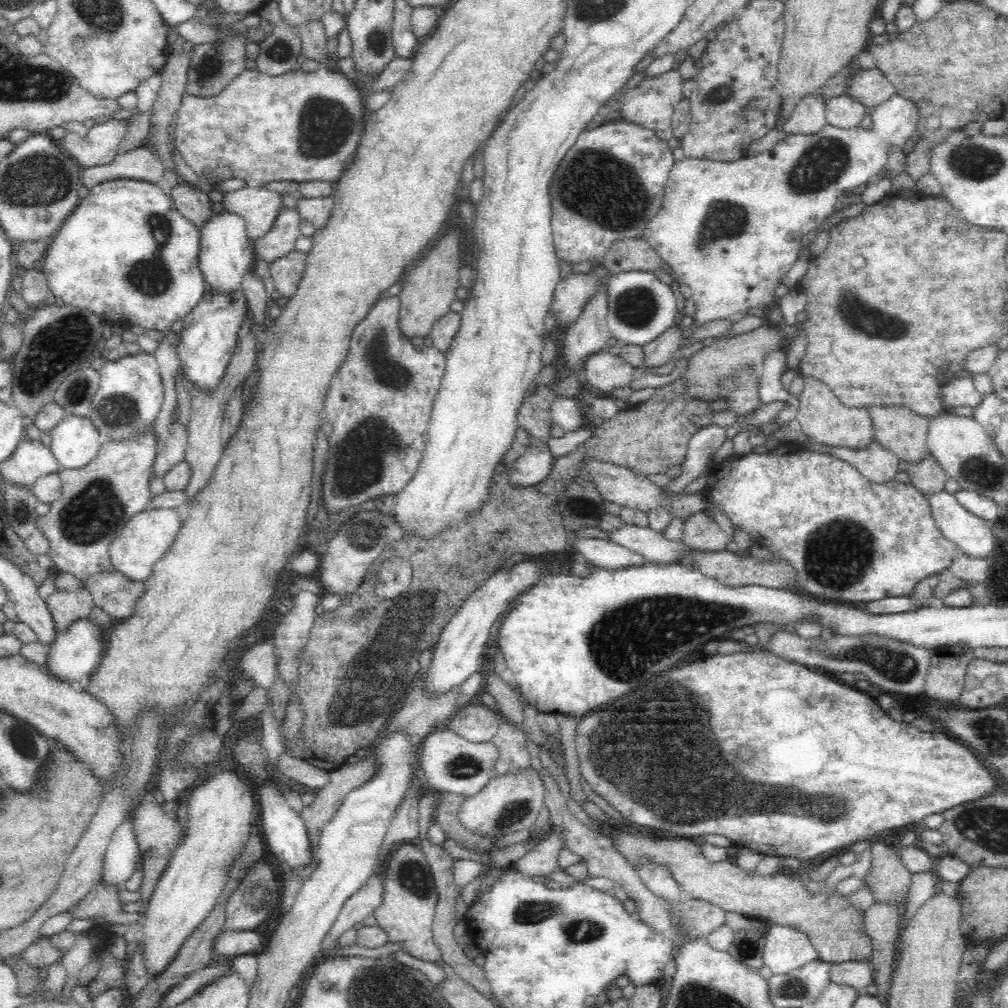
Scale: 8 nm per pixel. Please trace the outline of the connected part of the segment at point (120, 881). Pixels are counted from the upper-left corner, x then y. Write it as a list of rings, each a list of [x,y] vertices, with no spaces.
[[[126,820],[114,830],[103,858],[102,882],[123,886],[136,870],[139,859],[138,841],[133,823]]]

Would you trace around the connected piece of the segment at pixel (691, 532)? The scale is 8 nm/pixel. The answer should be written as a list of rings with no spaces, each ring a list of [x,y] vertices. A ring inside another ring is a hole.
[[[700,511],[684,520],[680,541],[692,551],[720,552],[730,540],[714,519]]]

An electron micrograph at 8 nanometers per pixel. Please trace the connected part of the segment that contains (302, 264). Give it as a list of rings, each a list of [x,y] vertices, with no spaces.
[[[297,251],[288,252],[286,256],[270,262],[269,271],[274,281],[276,290],[280,292],[282,297],[294,296],[294,292],[298,290],[302,274],[306,268],[306,253]]]

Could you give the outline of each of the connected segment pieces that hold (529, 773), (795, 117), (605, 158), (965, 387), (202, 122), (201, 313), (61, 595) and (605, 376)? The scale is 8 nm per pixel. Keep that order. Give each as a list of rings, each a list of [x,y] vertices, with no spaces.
[[[530,765],[525,769],[520,769],[516,773],[508,773],[499,777],[492,777],[480,792],[467,797],[460,812],[458,819],[462,821],[464,827],[483,836],[494,836],[495,840],[510,834],[530,828],[538,814],[545,806],[545,788],[538,772]]]
[[[821,90],[816,94],[810,94],[800,100],[798,106],[792,110],[783,131],[788,134],[816,134],[826,126],[825,100]]]
[[[622,120],[619,122],[604,123],[596,129],[582,132],[582,135],[578,136],[577,142],[564,156],[562,163],[558,165],[558,170],[554,172],[552,182],[550,182],[550,188],[548,188],[550,205],[552,205],[551,228],[554,237],[554,247],[556,247],[556,256],[559,262],[563,261],[572,264],[581,263],[588,259],[590,259],[590,261],[602,262],[608,247],[615,240],[642,236],[648,222],[661,210],[664,188],[674,165],[673,150],[668,147],[668,142],[660,140],[660,138],[656,136],[656,132],[637,126],[636,124]]]
[[[948,377],[941,387],[941,397],[944,408],[958,408],[958,406],[971,406],[975,408],[982,402],[983,396],[976,391],[972,377]]]
[[[318,66],[316,72],[299,69],[280,75],[247,68],[216,96],[182,96],[174,130],[175,144],[186,164],[205,182],[239,178],[256,187],[281,186],[288,181],[334,184],[355,157],[362,140],[365,125],[363,92],[352,76],[330,72],[322,66]]]
[[[241,287],[231,293],[212,293],[205,291],[205,295],[198,304],[182,318],[184,325],[179,332],[176,344],[180,368],[184,369],[186,377],[204,391],[213,389],[228,368],[238,342],[238,330],[249,312],[247,296]]]
[[[84,586],[76,588],[74,592],[58,590],[46,597],[56,631],[60,634],[76,620],[88,617],[95,607],[92,600],[92,594]]]
[[[604,350],[586,360],[584,374],[592,388],[610,396],[616,388],[630,384],[637,377],[637,370],[620,356]]]

